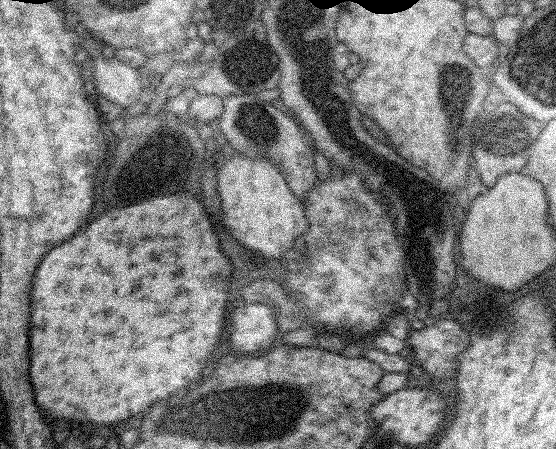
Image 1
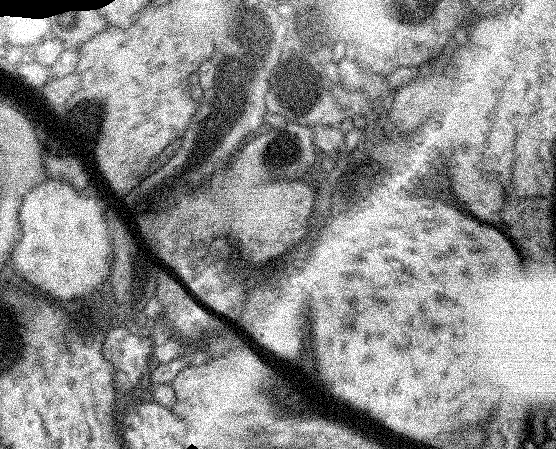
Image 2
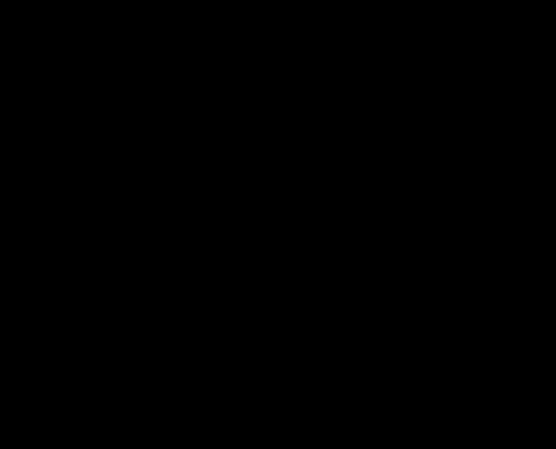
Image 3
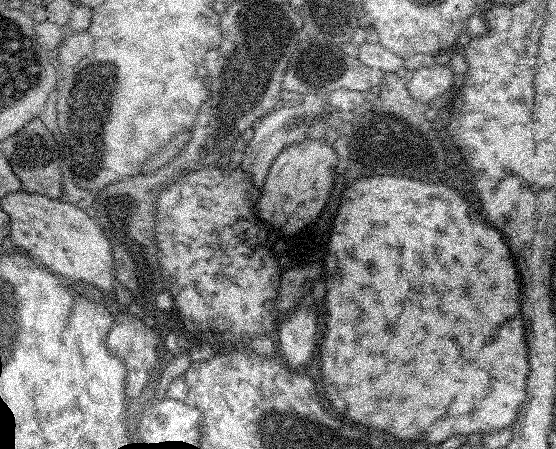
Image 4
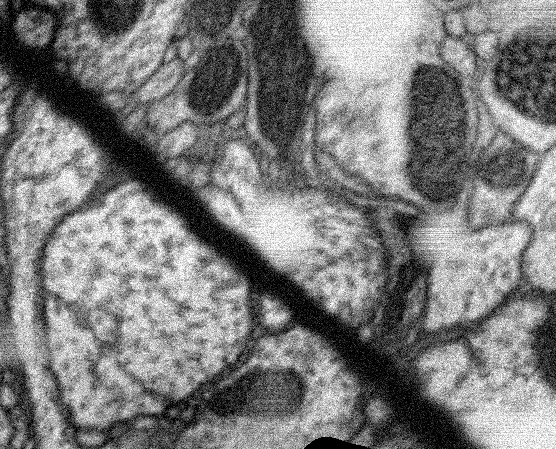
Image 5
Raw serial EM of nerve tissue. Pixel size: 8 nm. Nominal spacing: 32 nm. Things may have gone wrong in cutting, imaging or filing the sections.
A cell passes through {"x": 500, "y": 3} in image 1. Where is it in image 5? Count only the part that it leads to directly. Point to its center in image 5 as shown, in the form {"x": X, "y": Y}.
{"x": 475, "y": 20}

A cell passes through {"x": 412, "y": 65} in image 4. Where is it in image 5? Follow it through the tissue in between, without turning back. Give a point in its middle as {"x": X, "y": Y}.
{"x": 114, "y": 102}

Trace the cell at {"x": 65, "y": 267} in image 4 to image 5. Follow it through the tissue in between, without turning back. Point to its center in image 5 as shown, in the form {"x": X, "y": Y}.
{"x": 470, "y": 276}

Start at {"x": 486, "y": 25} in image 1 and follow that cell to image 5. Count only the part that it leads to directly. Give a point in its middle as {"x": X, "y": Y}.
{"x": 453, "y": 23}

